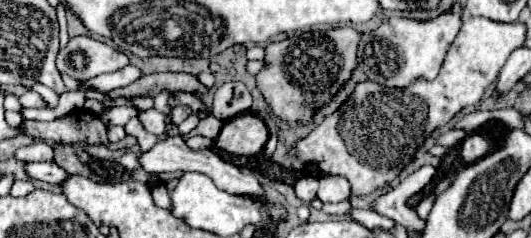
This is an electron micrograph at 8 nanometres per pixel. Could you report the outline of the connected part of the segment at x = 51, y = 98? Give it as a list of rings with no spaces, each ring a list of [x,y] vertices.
[[[35,84],[35,86],[33,86],[33,90],[35,90],[35,92],[39,92],[39,94],[43,96],[43,100],[47,102],[47,106],[49,106],[49,108],[55,108],[55,106],[59,104],[59,96],[57,96],[51,88],[47,88],[47,86],[43,86],[43,84]]]

